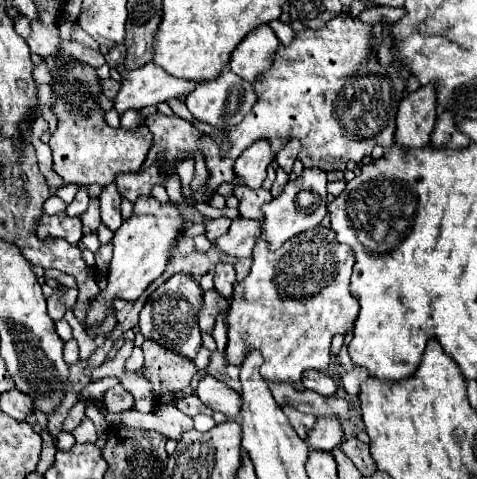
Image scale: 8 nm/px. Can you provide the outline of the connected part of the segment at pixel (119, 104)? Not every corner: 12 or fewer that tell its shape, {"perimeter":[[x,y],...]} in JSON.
{"perimeter":[[151,62],[123,70],[119,114],[189,94],[195,82]]}

